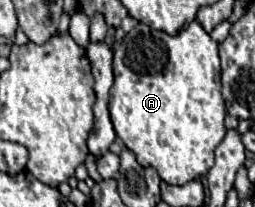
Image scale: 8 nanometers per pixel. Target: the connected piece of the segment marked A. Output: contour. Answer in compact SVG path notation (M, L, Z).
M196 20L176 36L152 30L146 24L136 24L124 40L114 46L114 84L108 108L116 136L136 154L142 166L154 166L164 182L186 184L204 176L214 166L214 148L226 134L218 44Z

